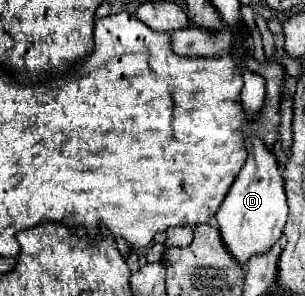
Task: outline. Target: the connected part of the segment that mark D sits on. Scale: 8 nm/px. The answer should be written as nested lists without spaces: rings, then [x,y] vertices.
[[[247,139],[247,153],[249,157],[245,167],[241,169],[225,201],[215,213],[223,245],[227,247],[231,257],[239,261],[239,265],[245,265],[253,255],[267,253],[267,249],[271,249],[279,241],[287,221],[283,177],[275,155],[259,139]]]

